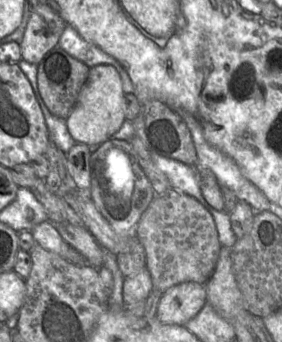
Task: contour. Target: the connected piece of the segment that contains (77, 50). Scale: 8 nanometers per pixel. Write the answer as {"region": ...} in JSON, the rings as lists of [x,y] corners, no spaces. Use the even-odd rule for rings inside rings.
{"region":[[[66,25],[57,46],[85,63],[89,68],[100,64],[113,66],[119,73],[123,92],[134,93],[134,84],[125,68],[114,57],[84,39],[73,26]]]}

